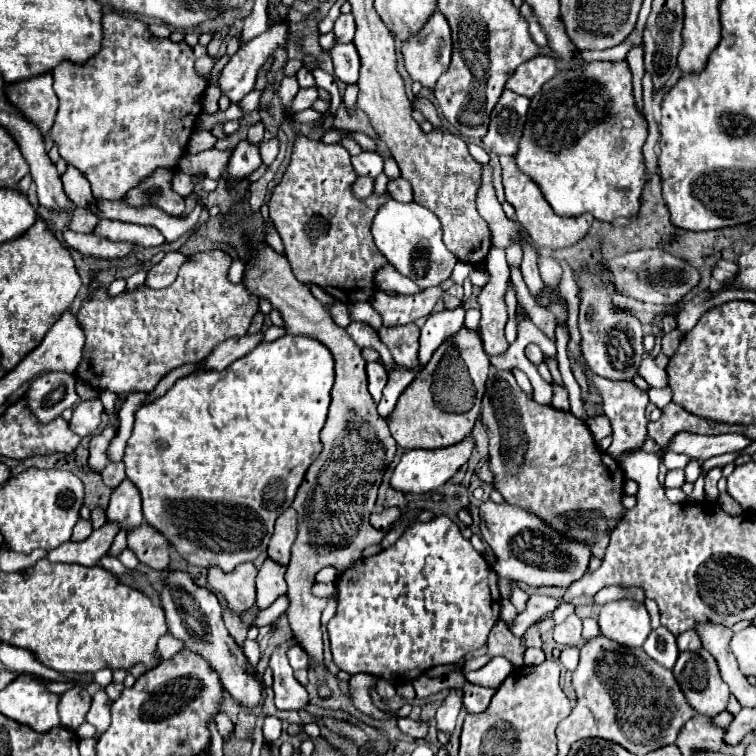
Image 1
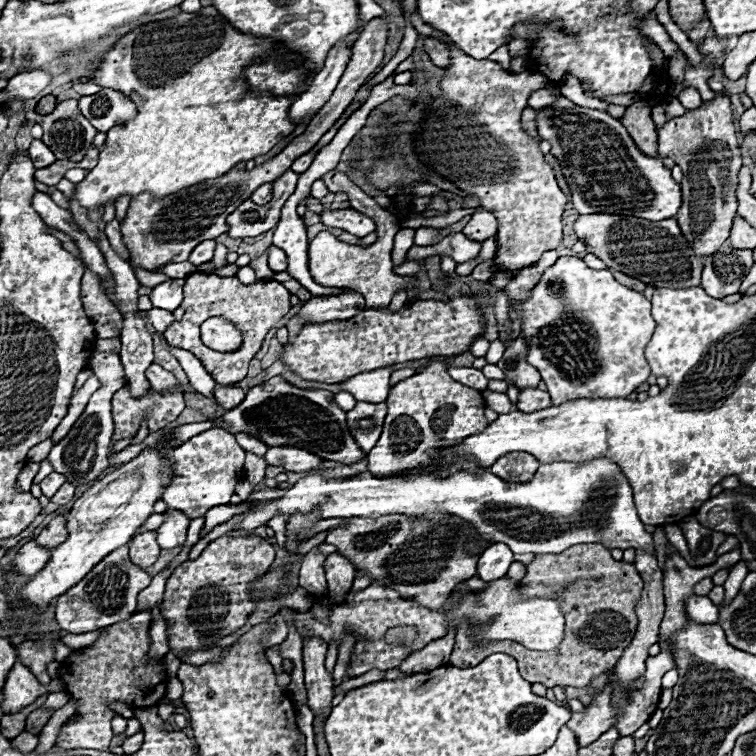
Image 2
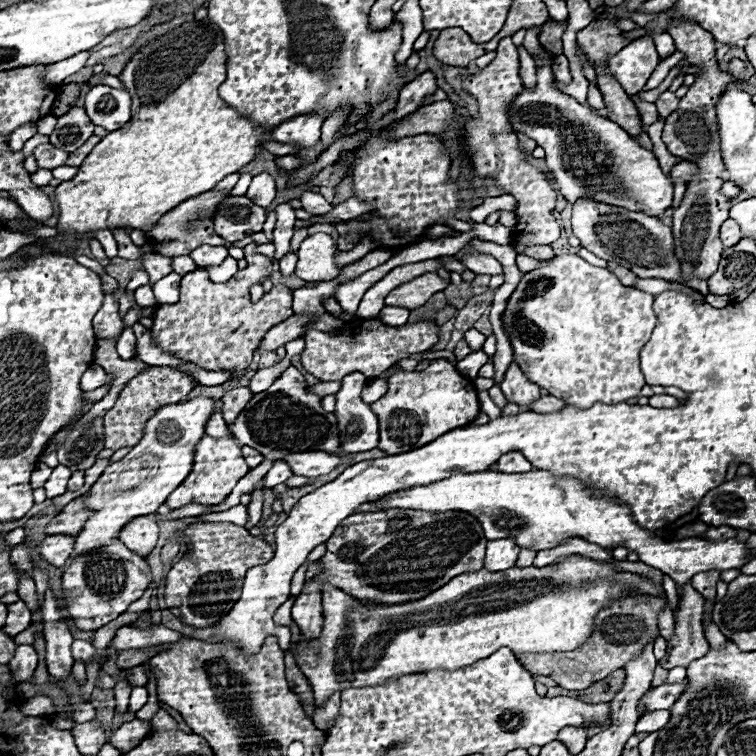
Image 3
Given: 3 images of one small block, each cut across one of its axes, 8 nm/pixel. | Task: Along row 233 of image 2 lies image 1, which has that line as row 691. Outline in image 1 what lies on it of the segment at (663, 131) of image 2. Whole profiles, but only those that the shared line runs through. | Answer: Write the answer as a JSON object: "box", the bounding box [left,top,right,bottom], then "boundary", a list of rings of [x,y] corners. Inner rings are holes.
{"box":[672,650,730,716],"boundary":[[[706,650],[680,652],[672,668],[688,704],[706,716],[718,716],[726,710],[730,690],[722,682],[714,656]]]}

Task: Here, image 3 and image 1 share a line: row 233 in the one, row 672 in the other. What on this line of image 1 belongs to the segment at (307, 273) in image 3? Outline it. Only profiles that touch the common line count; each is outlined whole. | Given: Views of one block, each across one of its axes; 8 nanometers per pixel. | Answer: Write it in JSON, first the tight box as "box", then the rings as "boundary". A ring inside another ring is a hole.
{"box":[244,244,396,674],"boundary":[[[254,244],[254,258],[248,264],[244,282],[248,284],[250,292],[270,300],[272,306],[282,312],[288,334],[304,334],[320,340],[330,348],[336,362],[332,404],[328,410],[326,426],[322,428],[324,448],[308,468],[292,504],[298,512],[298,538],[292,546],[292,560],[286,570],[290,598],[290,608],[286,610],[288,622],[300,646],[310,654],[310,658],[320,662],[318,674],[322,674],[320,614],[331,596],[314,598],[310,588],[318,570],[324,566],[334,566],[340,574],[358,558],[362,558],[362,550],[366,546],[380,544],[384,538],[384,534],[374,530],[366,518],[374,510],[384,472],[396,456],[396,442],[390,436],[388,424],[378,414],[376,404],[368,392],[366,362],[360,354],[360,348],[354,344],[348,332],[332,320],[330,312],[310,294],[308,286],[294,278],[286,256],[280,256],[272,248]],[[320,488],[326,490],[322,492],[322,498]]]}

